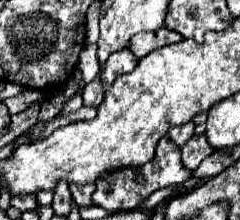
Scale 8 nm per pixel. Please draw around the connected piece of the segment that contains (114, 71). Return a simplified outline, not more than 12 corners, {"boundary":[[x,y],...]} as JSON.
{"boundary":[[126,49],[108,57],[100,73],[110,87],[116,77],[133,71],[138,59]]}

